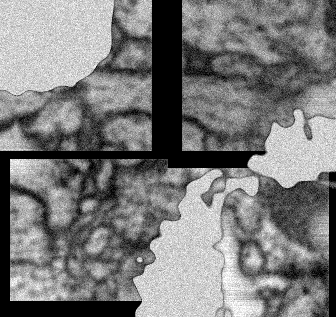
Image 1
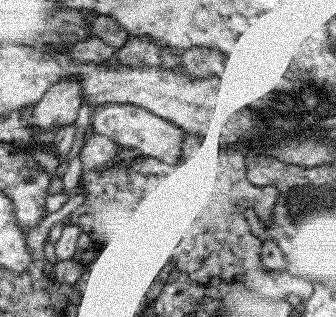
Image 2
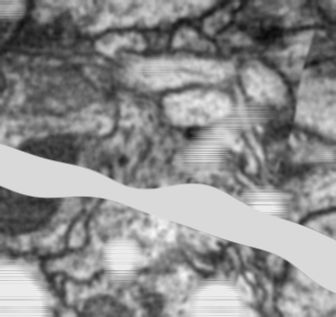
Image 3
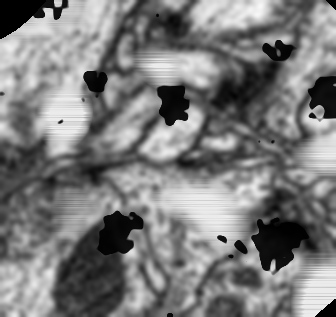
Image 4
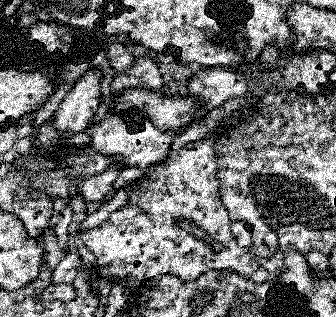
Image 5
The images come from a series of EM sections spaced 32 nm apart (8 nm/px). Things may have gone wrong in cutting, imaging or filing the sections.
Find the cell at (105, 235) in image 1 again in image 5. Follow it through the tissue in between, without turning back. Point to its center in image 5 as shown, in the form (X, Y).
(66, 273)

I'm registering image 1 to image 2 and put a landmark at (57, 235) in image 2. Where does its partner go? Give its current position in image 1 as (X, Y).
(86, 234)

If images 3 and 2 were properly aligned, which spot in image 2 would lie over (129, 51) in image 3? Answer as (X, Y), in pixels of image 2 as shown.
(207, 78)

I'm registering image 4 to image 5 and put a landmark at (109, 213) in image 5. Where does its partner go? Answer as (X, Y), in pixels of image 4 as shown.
(232, 167)

